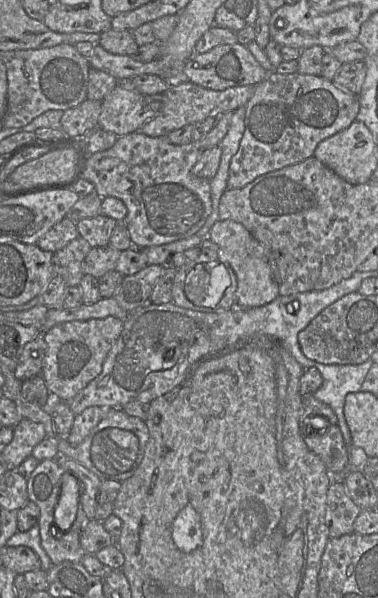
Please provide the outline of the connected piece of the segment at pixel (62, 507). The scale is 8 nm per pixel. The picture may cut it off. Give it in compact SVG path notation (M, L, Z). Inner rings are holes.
M70 472L62 477L62 489L54 511L54 527L67 531L73 524L80 495L80 485L77 478Z

